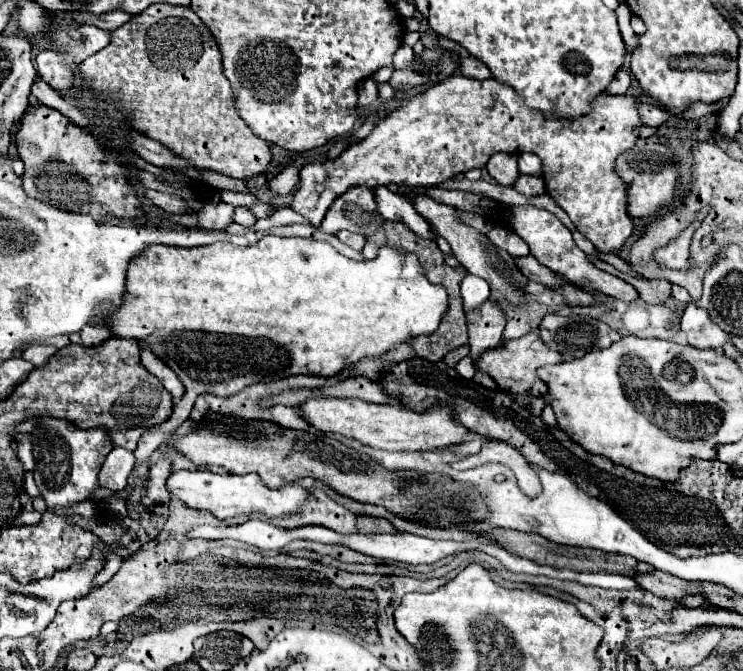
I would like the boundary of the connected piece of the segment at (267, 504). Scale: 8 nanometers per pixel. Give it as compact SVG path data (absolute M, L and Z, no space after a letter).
M196 470L196 472L176 472L170 474L166 488L172 496L186 502L186 506L196 510L208 510L216 518L232 518L240 514L264 514L266 518L284 518L298 512L302 504L306 504L312 496L310 492L300 484L288 484L284 488L272 490L268 488L258 474L246 474L246 476L234 476L234 474L214 474L210 470Z

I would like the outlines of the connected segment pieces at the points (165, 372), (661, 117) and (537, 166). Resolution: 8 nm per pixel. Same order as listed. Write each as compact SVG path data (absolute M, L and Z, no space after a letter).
M150 348L142 350L142 364L146 366L146 370L150 374L154 374L164 384L164 388L174 396L174 402L178 402L182 398L182 394L184 394L182 382L178 380L174 370L170 370L170 366L166 366L158 356L154 356L154 352Z
M638 102L636 106L638 106L638 114L640 114L640 118L642 118L642 122L646 126L660 126L666 120L672 118L668 112L664 112L662 108L658 108L654 104L642 104L642 102Z
M522 154L518 158L518 168L520 168L520 174L542 176L542 162L536 154Z

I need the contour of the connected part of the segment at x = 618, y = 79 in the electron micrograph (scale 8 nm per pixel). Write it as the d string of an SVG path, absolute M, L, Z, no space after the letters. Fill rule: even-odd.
M618 70L616 76L614 76L614 80L606 86L604 94L612 94L612 96L616 96L616 94L626 94L626 92L628 92L628 86L630 86L630 76L628 76L628 72Z

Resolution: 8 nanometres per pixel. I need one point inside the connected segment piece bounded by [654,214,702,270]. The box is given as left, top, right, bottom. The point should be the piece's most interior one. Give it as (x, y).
(675, 255)

